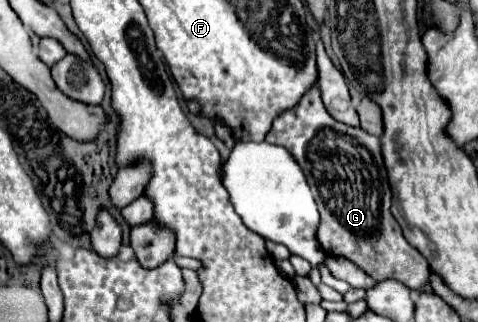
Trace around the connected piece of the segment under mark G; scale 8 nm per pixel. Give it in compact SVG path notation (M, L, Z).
M315 88L303 96L299 106L283 112L273 122L265 140L291 150L291 156L303 166L301 170L307 176L307 184L321 214L319 244L329 256L351 260L377 282L393 278L409 290L423 290L429 286L431 270L427 260L409 246L401 226L391 214L393 194L377 136L335 122L321 102L319 88Z

